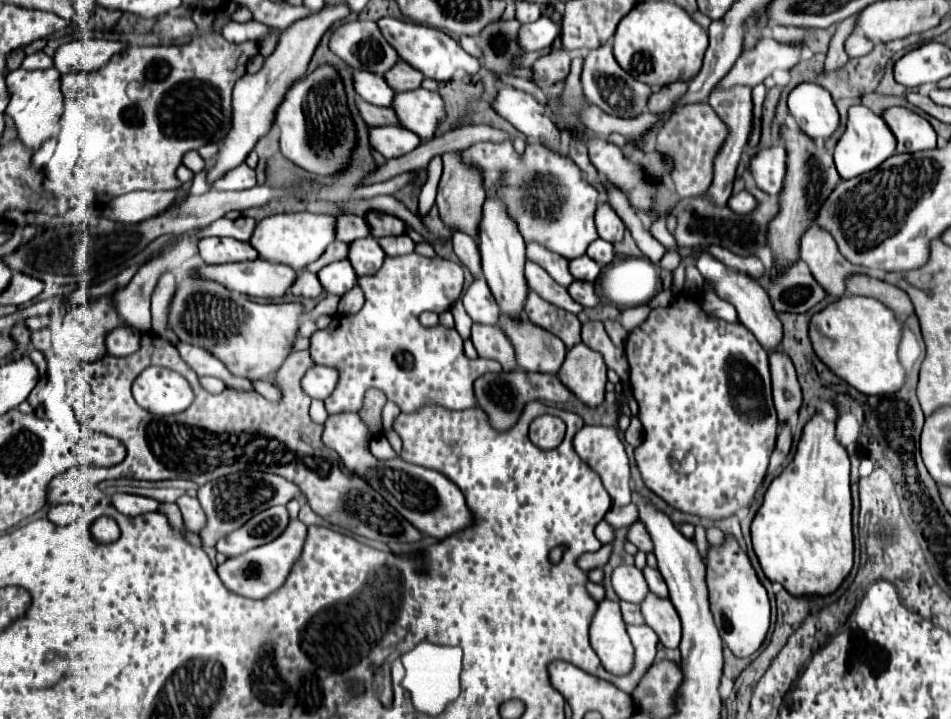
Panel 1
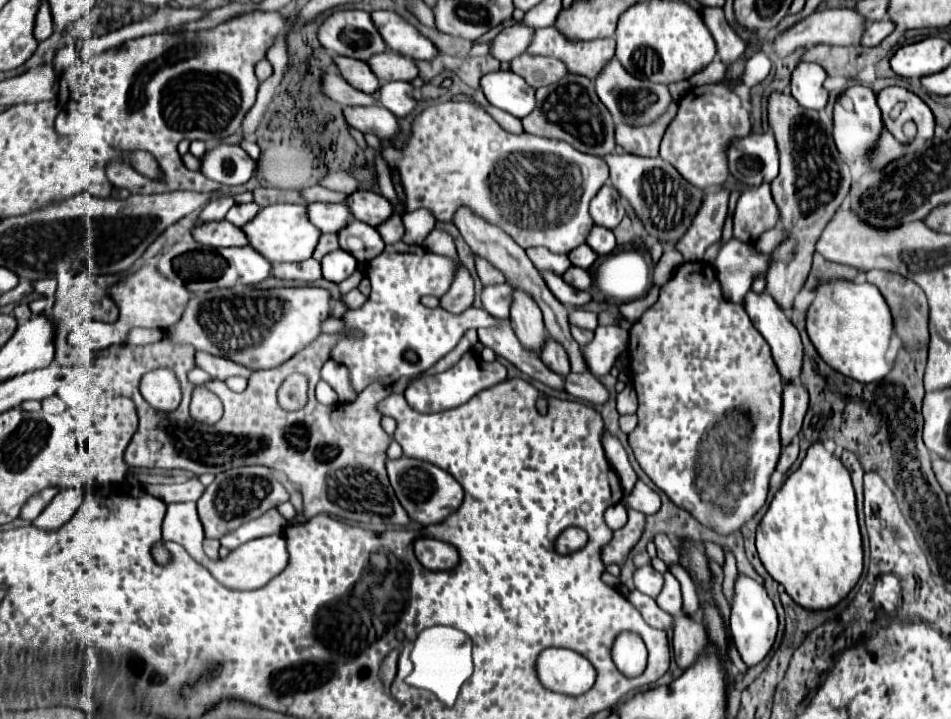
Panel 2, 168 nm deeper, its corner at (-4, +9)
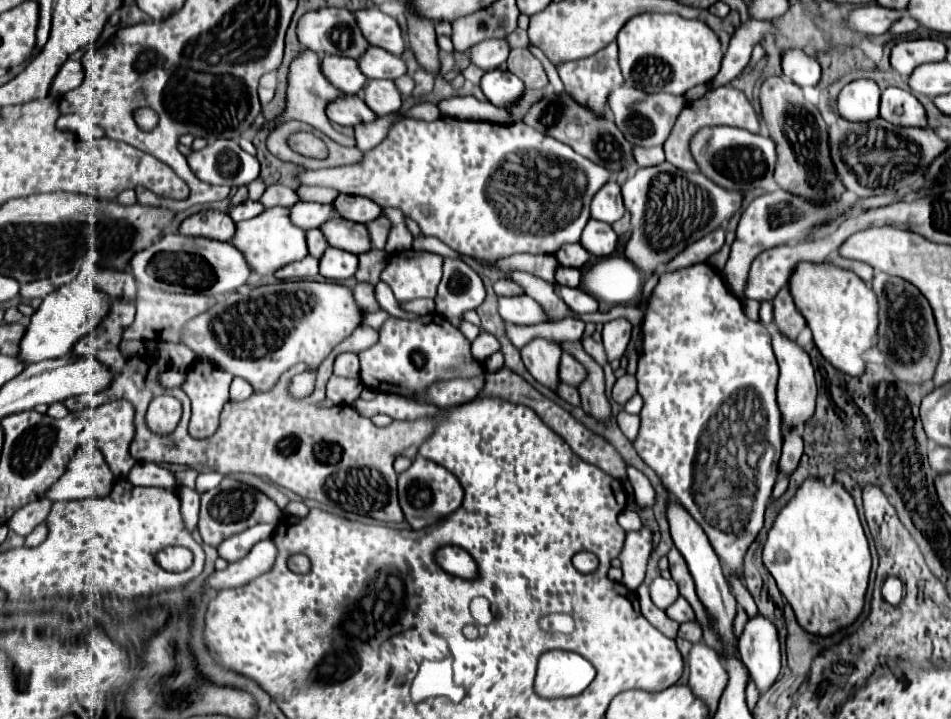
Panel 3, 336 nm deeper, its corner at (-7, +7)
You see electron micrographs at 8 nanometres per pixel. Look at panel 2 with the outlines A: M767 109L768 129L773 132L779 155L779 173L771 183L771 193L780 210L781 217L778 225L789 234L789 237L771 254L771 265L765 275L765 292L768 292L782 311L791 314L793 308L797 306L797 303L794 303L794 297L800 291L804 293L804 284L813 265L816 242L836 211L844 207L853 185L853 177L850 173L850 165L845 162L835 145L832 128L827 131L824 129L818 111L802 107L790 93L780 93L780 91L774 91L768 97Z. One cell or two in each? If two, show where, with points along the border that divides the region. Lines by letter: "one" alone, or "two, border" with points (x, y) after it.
A: one

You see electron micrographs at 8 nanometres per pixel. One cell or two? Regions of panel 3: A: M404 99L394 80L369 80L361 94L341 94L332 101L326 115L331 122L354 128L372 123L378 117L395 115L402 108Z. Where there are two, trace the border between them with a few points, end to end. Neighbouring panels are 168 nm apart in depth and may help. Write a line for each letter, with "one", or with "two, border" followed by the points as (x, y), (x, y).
A: two, border (361, 94), (364, 102), (378, 116)

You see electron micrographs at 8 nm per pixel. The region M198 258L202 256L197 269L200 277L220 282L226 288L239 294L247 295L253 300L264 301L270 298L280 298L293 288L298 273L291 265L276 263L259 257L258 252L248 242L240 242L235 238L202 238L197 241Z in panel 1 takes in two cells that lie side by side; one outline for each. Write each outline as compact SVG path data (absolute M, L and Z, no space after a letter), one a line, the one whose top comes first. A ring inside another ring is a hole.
M202 238L197 241L198 258L208 265L247 262L259 258L258 252L248 242L235 238Z
M262 257L247 262L233 262L231 264L208 265L200 262L197 272L200 277L220 282L220 284L226 285L226 288L258 301L284 296L286 292L290 291L290 288L293 288L298 276L298 273L292 269L291 265L268 261Z

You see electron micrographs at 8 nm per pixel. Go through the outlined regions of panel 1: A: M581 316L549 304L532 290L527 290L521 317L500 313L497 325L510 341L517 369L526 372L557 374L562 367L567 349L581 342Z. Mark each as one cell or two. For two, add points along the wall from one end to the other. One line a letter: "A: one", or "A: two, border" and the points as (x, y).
A: two, border (523, 315), (532, 322), (551, 331), (566, 349)

